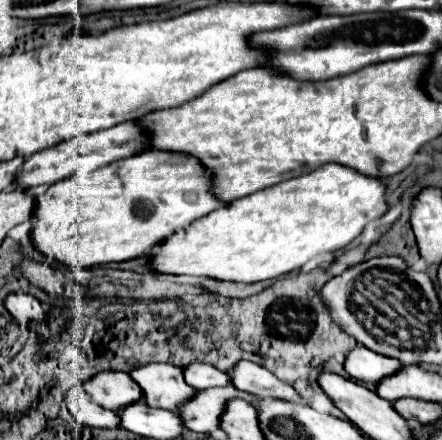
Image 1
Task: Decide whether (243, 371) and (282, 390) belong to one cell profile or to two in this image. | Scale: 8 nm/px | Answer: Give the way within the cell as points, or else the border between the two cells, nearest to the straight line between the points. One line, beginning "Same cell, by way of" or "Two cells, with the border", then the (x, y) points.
Same cell, by way of (281, 387)

